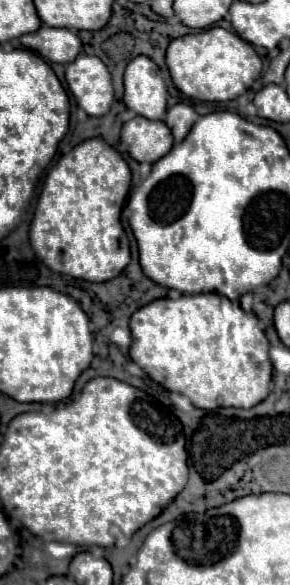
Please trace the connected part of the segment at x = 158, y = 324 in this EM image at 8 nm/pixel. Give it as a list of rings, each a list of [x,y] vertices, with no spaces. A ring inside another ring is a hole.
[[[183,294],[177,300],[159,298],[139,308],[131,316],[129,328],[133,336],[129,356],[133,362],[137,362],[149,374],[149,378],[159,382],[163,388],[187,396],[197,408],[253,408],[269,394],[273,374],[269,342],[259,326],[257,316],[253,312],[241,310],[239,301],[235,304],[219,294]]]

